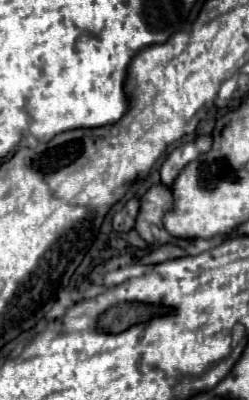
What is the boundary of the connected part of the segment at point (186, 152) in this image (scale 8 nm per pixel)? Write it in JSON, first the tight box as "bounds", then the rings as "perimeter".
{"bounds":[161,135,213,187],"perimeter":[[[207,135],[207,137],[201,137],[201,139],[193,141],[193,143],[179,145],[179,147],[167,157],[167,161],[165,161],[163,167],[161,167],[161,183],[165,183],[167,187],[171,187],[173,181],[175,181],[175,177],[181,173],[181,169],[183,169],[189,161],[197,159],[201,153],[205,153],[205,151],[211,149],[211,141],[213,141],[211,135]]]}

